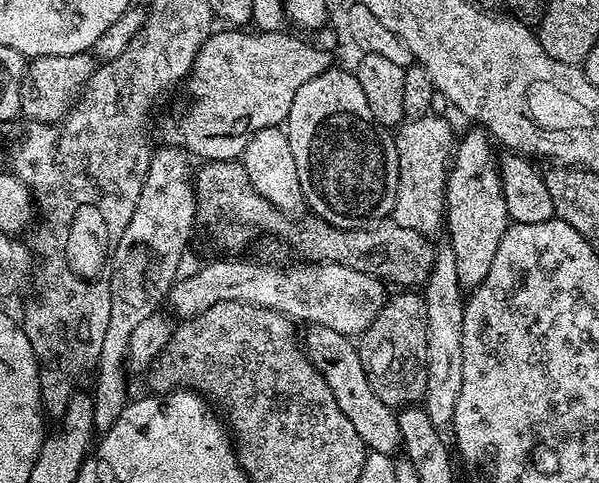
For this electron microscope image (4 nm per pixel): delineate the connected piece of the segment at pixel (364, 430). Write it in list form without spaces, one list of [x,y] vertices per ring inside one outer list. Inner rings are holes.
[[[311,324],[307,329],[304,352],[324,375],[332,395],[336,395],[336,401],[340,403],[340,409],[352,419],[352,425],[367,450],[387,455],[394,455],[397,449],[399,452],[403,448],[404,438],[402,428],[398,426],[397,412],[380,400],[376,391],[372,391],[368,375],[364,375],[364,367],[360,363],[357,344],[347,334],[332,331],[323,325]]]

